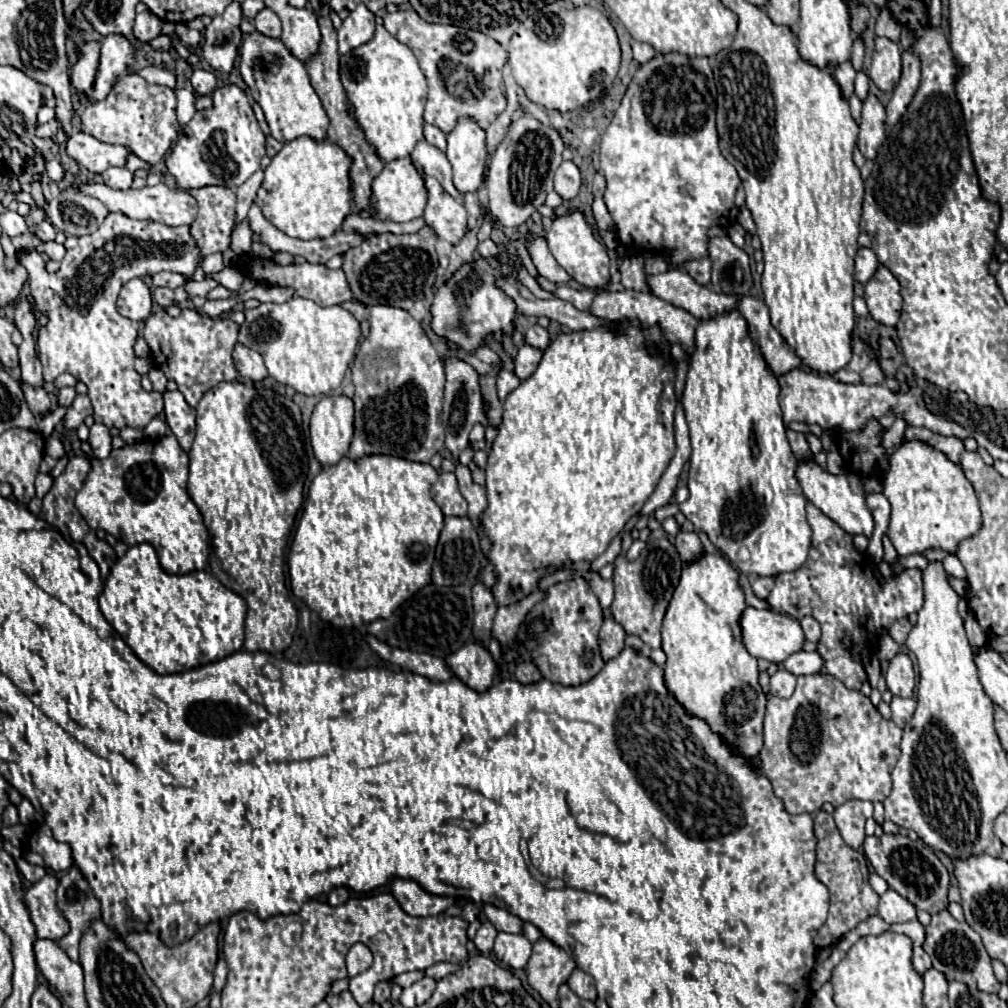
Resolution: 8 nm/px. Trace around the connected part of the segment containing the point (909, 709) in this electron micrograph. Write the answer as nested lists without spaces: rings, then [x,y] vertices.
[[[893,696],[893,700],[891,700],[891,712],[893,712],[891,720],[893,720],[899,728],[903,728],[903,726],[909,722],[909,718],[913,716],[915,706],[917,706],[917,702],[915,702],[913,698]]]

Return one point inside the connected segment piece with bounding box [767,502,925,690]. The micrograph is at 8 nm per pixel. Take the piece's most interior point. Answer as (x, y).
(837, 586)

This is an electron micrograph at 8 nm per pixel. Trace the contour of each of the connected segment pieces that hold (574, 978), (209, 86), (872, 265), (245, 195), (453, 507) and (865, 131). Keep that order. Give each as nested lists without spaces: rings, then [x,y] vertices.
[[[579,968],[573,970],[573,974],[569,976],[567,984],[579,998],[585,998],[585,1000],[595,1000],[597,998],[593,978],[589,974],[585,974],[583,970],[579,970]]]
[[[195,68],[193,76],[191,76],[191,84],[195,88],[197,94],[211,94],[215,90],[215,74],[211,70],[203,70],[203,68]]]
[[[859,248],[857,250],[857,256],[855,256],[855,274],[853,278],[861,284],[865,284],[877,270],[879,262],[877,262],[877,256],[871,248]]]
[[[257,170],[247,182],[243,182],[237,188],[237,218],[235,218],[235,224],[241,222],[247,216],[249,206],[255,202],[257,190],[261,188],[261,182],[263,182],[263,170]]]
[[[441,472],[439,480],[431,486],[431,496],[445,516],[465,516],[467,502],[459,492],[457,478],[451,472]]]
[[[867,94],[863,100],[863,112],[861,112],[861,132],[859,132],[859,150],[865,158],[875,158],[877,148],[885,140],[885,108],[877,100],[875,94]]]

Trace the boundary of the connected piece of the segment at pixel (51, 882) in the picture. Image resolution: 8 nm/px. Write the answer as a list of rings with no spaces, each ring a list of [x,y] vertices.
[[[45,874],[43,880],[27,888],[25,902],[37,928],[37,938],[57,942],[57,938],[69,934],[69,922],[65,922],[61,910],[57,910],[57,878],[53,874]]]

